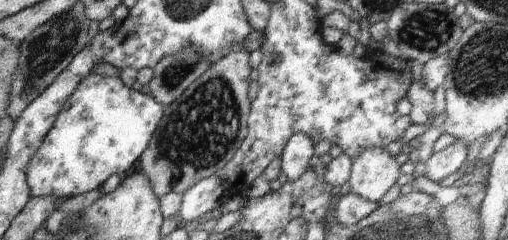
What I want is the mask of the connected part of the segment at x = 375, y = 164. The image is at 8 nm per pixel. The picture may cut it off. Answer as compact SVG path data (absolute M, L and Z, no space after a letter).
M369 147L352 161L349 177L350 192L378 202L387 191L395 187L401 175L401 166L385 147Z

